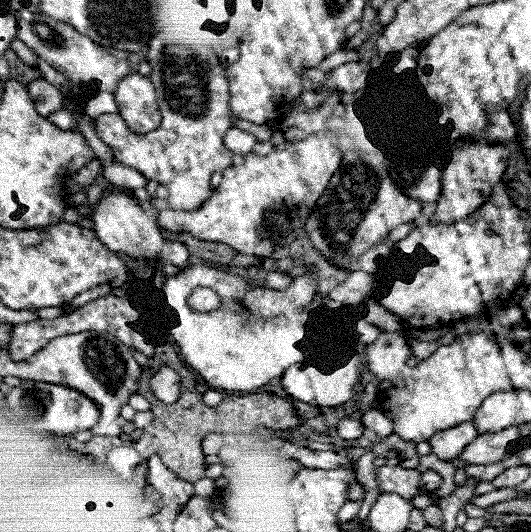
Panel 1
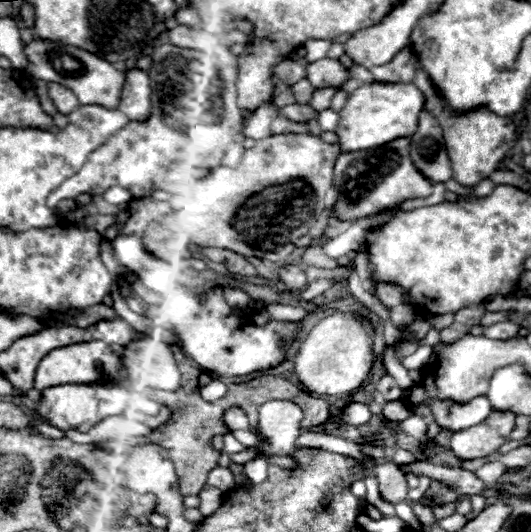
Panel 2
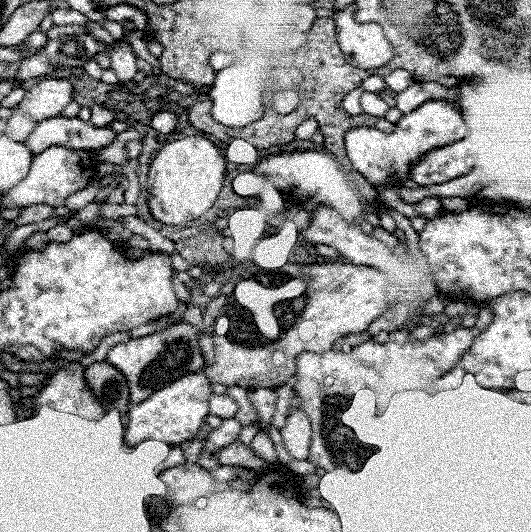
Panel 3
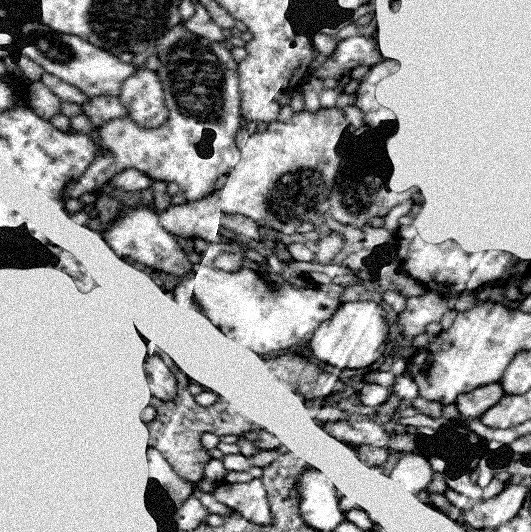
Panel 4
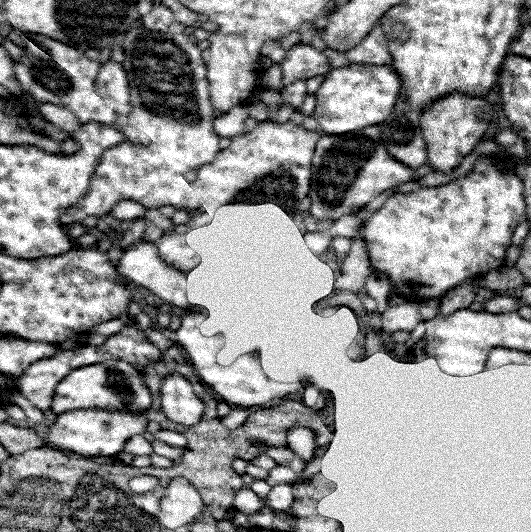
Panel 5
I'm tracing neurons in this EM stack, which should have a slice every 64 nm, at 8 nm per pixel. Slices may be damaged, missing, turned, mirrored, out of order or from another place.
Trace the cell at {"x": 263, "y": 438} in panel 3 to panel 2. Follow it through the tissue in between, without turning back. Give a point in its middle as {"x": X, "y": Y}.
{"x": 291, "y": 72}

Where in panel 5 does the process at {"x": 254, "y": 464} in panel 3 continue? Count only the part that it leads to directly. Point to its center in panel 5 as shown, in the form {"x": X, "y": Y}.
{"x": 304, "y": 62}

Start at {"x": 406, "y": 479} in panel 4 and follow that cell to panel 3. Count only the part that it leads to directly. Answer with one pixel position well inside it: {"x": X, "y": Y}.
{"x": 122, "y": 63}

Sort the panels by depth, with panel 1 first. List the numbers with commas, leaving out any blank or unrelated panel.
1, 4, 5, 2, 3

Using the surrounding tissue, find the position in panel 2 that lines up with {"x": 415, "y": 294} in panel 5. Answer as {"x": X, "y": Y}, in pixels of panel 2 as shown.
{"x": 424, "y": 313}

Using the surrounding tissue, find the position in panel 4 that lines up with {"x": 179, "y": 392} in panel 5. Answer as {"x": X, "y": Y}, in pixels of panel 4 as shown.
{"x": 154, "y": 366}

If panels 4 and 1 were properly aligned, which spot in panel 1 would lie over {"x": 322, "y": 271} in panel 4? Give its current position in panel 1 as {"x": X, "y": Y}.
{"x": 302, "y": 302}

